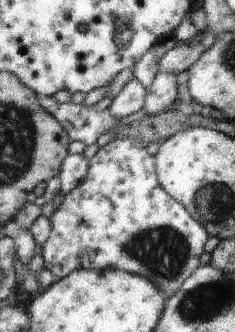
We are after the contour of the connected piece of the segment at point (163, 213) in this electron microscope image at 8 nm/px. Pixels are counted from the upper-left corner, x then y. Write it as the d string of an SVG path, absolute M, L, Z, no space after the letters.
M116 138L99 148L96 154L89 159L88 173L86 173L84 179L80 182L80 185L76 185L70 193L67 193L63 198L63 204L50 215L51 232L49 237L47 237L45 242L41 245L41 256L45 269L54 276L56 282L80 268L100 271L105 270L106 268L116 268L127 271L128 273L144 276L152 283L155 283L167 297L170 297L175 291L178 291L186 279L201 266L200 255L205 252L204 244L208 241L208 232L186 211L186 209L184 209L184 206L180 202L177 202L173 197L170 197L170 195L162 189L156 175L154 156L151 156L146 148L146 146L142 146L136 140L128 138Z

